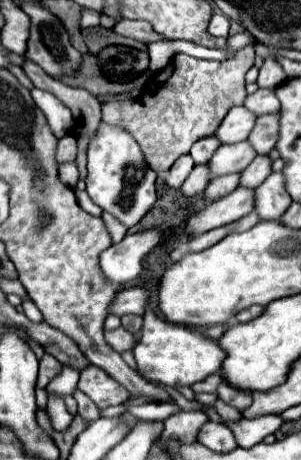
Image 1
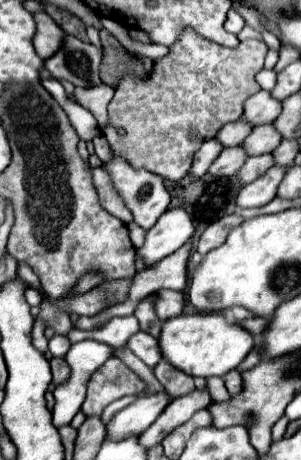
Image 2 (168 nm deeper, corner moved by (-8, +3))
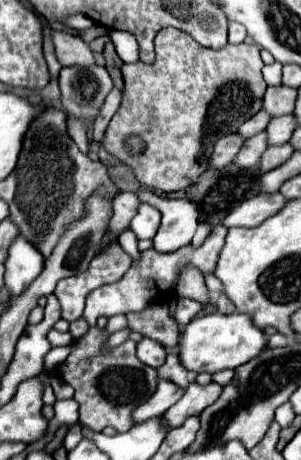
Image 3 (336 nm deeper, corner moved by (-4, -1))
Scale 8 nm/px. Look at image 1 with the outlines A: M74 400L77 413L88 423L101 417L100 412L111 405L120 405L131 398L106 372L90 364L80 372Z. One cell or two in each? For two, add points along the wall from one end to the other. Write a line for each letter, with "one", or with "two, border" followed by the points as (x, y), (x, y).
A: two, border (77, 390), (81, 390), (101, 409)

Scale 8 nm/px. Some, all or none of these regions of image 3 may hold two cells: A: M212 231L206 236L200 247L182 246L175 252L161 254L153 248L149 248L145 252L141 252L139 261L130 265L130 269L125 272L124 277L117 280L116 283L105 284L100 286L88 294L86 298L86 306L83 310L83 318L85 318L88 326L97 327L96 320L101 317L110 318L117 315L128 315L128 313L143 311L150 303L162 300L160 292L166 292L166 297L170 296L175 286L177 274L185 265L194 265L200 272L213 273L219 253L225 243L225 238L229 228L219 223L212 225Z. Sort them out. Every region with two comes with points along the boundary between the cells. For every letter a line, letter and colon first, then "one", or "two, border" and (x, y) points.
A: one

